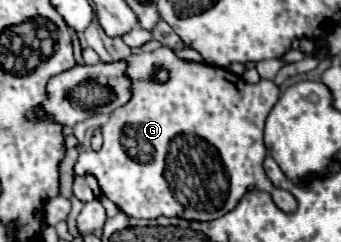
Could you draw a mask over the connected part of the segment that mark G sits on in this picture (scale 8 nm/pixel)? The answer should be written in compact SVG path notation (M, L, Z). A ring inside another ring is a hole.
M157 47L149 51L149 65L141 69L141 77L131 77L129 91L131 99L123 107L115 109L109 121L101 127L101 151L83 151L75 165L77 175L93 173L103 195L123 213L137 219L157 219L163 215L183 217L189 221L211 221L229 213L251 187L270 194L276 192L275 204L286 213L295 211L297 201L293 195L275 188L263 171L263 159L267 155L263 145L263 127L279 97L279 89L273 81L261 79L259 83L249 85L241 75L227 69L183 61L171 49ZM161 67L169 73L167 81L159 81L155 77Z

